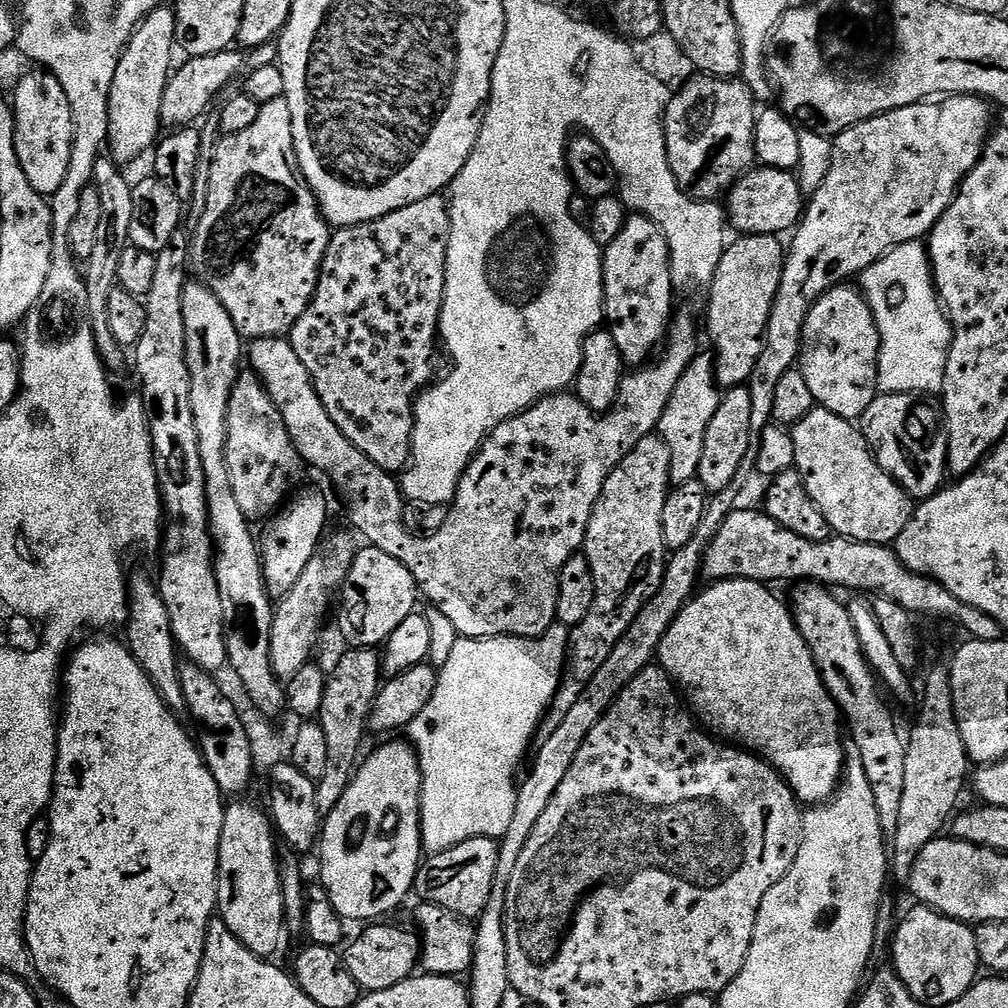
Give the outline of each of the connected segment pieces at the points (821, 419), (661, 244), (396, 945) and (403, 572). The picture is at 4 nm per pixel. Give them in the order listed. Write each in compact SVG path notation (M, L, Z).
M819 406L814 407L812 412L791 425L790 431L794 438L795 471L800 473L810 498L818 506L818 510L822 510L833 533L871 544L891 545L895 542L898 534L906 530L906 522L912 520L914 500L889 472L882 470L882 466L872 454L872 448L868 445L863 431L853 421Z
M632 214L622 228L622 234L603 249L603 254L607 331L612 333L614 342L618 342L625 365L647 365L648 355L665 343L674 319L672 259L668 243L662 230L649 216Z
M376 922L365 927L368 929L342 952L346 970L365 993L390 990L390 986L398 986L398 982L408 979L417 971L422 960L422 940L415 931L412 933L408 928L384 923L388 922Z
M371 546L361 547L344 579L344 587L338 593L340 632L344 635L345 645L379 649L390 634L417 611L416 600L418 589L414 574L410 574L398 558L390 558L390 554Z

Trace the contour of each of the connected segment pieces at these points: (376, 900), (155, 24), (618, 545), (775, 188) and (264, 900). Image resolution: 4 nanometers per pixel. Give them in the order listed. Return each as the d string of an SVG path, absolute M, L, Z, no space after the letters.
M403 739L396 740L393 744L384 744L377 752L372 752L363 757L362 763L357 767L356 773L352 775L350 786L346 786L346 794L342 794L342 798L338 798L338 806L334 806L334 810L330 810L322 820L322 831L320 834L320 842L318 845L318 853L320 852L320 880L319 883L326 890L326 894L330 898L330 902L334 906L334 910L340 915L340 919L345 922L351 920L368 920L364 922L376 922L387 912L392 912L404 899L407 898L408 892L413 891L416 883L416 871L422 863L422 841L420 838L420 795L422 794L422 774L420 773L420 760L416 757L416 750L411 743L405 742Z
M161 6L140 21L118 62L114 86L110 86L107 147L112 159L121 166L138 159L143 152L151 153L161 139L162 94L166 94L168 77L174 71L172 51L177 48L176 13L171 7Z
M658 434L642 438L642 442L638 442L638 446L634 446L634 450L630 450L630 454L626 454L606 478L582 549L582 554L590 562L590 574L594 574L594 606L590 606L590 614L582 618L580 625L571 629L564 677L552 704L536 727L537 741L550 738L561 726L566 714L573 709L594 674L605 665L606 658L613 653L646 602L658 594L666 563L662 512L671 484L670 450L666 450L666 442L662 442Z
M756 166L744 173L727 193L726 216L745 236L780 236L788 234L799 225L806 207L806 193L800 189L795 171Z
M248 798L237 799L224 809L224 825L218 850L220 865L216 907L219 919L226 922L230 934L234 934L234 938L238 938L246 950L261 958L272 958L284 940L286 929L278 836L269 813L244 799Z

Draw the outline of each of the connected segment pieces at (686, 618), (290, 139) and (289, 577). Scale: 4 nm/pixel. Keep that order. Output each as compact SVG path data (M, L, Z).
M721 580L708 586L704 593L701 591L699 594L693 595L686 607L677 614L676 620L666 630L659 648L658 664L682 689L687 703L694 709L695 715L702 720L704 716L705 721L703 720L703 723L713 733L719 734L725 741L735 742L737 745L743 746L747 751L771 764L784 777L787 784L792 787L792 792L801 805L815 806L823 804L825 800L830 800L835 796L836 789L844 774L846 751L844 752L844 744L840 741L842 717L836 707L835 700L826 690L824 679L820 676L820 671L816 665L816 659L812 657L810 646L798 630L789 605L785 601L783 604L770 589L771 587L768 584L760 584L757 580Z
M281 98L260 105L258 118L250 127L242 130L242 134L224 136L217 143L216 152L212 158L209 197L206 198L205 214L195 225L194 230L196 230L196 240L194 236L190 244L191 267L194 269L195 275L215 293L218 300L225 306L241 337L247 338L249 341L269 340L272 336L287 337L291 333L292 327L298 322L298 318L302 318L302 314L308 309L314 298L316 287L320 282L320 271L326 258L326 250L330 246L333 234L333 229L324 219L324 213L320 211L320 206L316 203L316 195L312 192L312 187L308 185L306 178L300 173L300 163L296 157L294 144L294 126L290 118L290 106L287 100Z
M307 488L297 491L284 507L263 525L264 537L260 536L258 540L265 586L272 598L285 596L290 594L290 590L294 590L294 582L302 578L302 570L310 566L310 558L314 558L314 554L320 551L322 541L325 539L328 500L318 489Z

